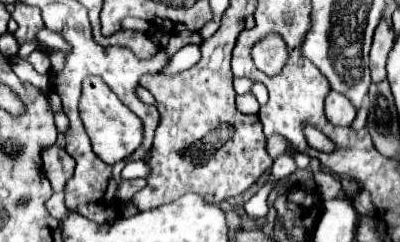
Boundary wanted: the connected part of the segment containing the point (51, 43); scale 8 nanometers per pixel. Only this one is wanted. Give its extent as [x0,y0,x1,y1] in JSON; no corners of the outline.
[38,29,70,53]

